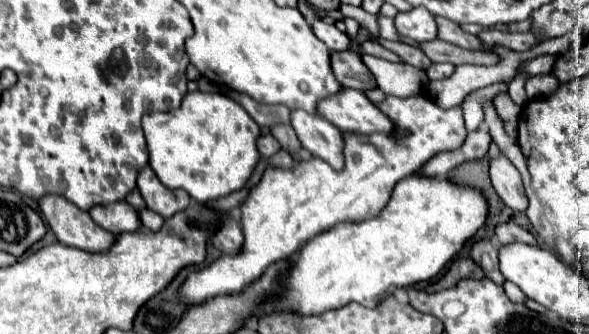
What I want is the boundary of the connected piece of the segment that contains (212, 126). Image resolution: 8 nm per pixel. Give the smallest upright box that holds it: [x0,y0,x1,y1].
[142,91,260,201]

